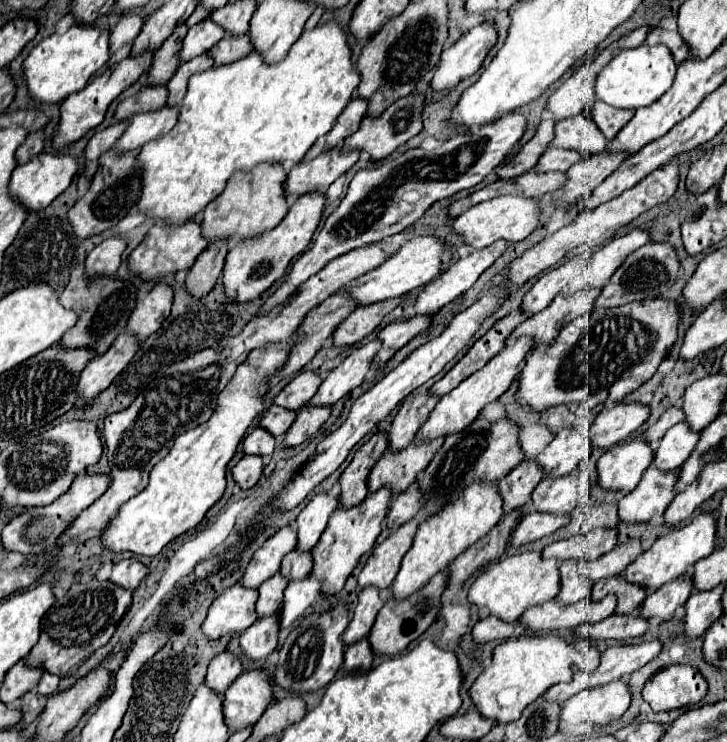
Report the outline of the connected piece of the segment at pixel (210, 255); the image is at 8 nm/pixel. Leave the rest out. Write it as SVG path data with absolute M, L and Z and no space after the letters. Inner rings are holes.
M215 243L211 247L207 247L197 261L193 263L193 267L187 273L185 279L185 287L191 295L195 297L203 297L207 295L213 285L217 283L221 269L225 265L225 255L227 255L227 243Z

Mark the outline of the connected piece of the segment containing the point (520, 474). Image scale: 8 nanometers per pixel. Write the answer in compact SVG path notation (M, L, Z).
M527 459L519 463L507 477L503 477L503 481L497 483L499 493L503 497L503 511L513 513L527 507L531 501L531 493L535 491L541 479L543 471L541 467L537 467L537 463Z

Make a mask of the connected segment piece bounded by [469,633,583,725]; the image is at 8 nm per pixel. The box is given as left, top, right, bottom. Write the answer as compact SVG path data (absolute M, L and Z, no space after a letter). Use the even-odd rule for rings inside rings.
M553 633L511 637L509 641L503 641L495 647L491 665L485 667L483 673L475 679L469 689L469 697L485 719L493 719L497 725L513 723L521 717L523 709L541 697L549 687L571 681L581 663L581 653Z

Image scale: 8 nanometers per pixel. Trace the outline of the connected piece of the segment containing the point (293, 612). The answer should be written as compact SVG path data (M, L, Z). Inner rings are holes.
M305 577L301 581L293 581L285 589L285 599L279 611L279 627L287 629L299 621L311 609L315 599L319 597L319 581Z

